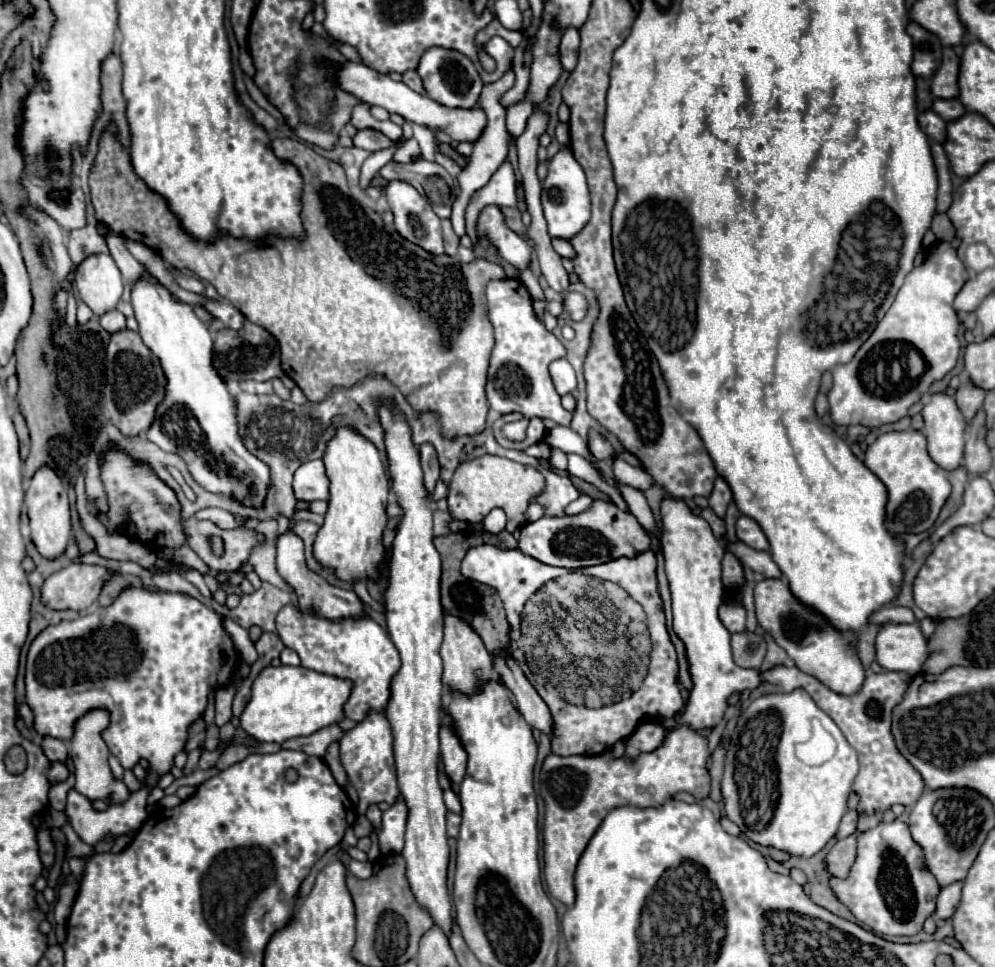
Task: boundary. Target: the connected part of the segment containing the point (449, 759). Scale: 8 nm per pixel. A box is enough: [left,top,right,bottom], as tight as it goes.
[441,717,467,783]

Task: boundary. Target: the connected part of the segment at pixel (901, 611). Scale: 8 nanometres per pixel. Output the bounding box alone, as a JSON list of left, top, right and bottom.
[871,605,915,623]

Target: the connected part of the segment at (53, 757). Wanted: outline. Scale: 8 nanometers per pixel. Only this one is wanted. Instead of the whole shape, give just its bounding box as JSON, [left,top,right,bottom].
[41,737,67,763]

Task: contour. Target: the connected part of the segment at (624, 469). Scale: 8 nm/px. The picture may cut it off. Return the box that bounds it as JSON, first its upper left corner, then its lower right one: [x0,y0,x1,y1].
[613,459,653,491]

